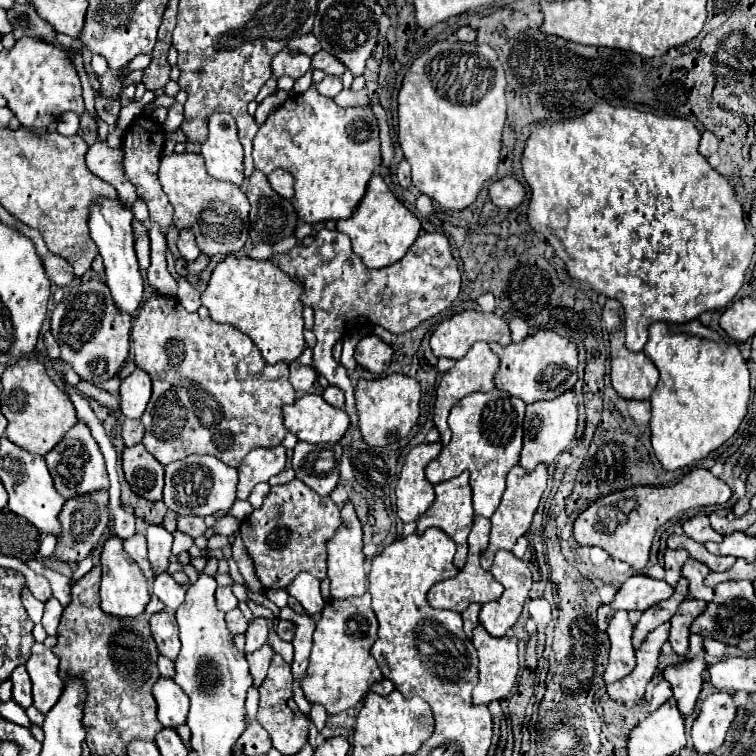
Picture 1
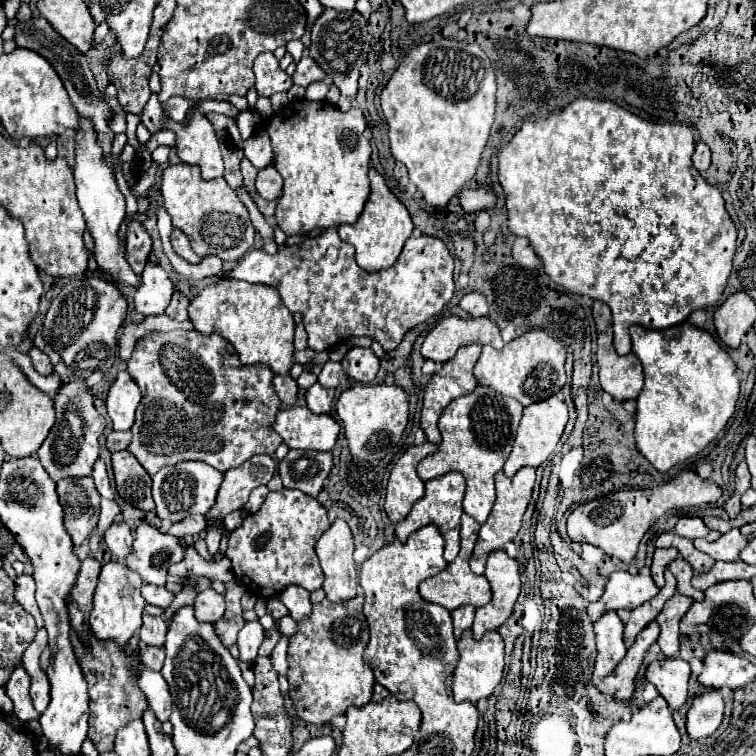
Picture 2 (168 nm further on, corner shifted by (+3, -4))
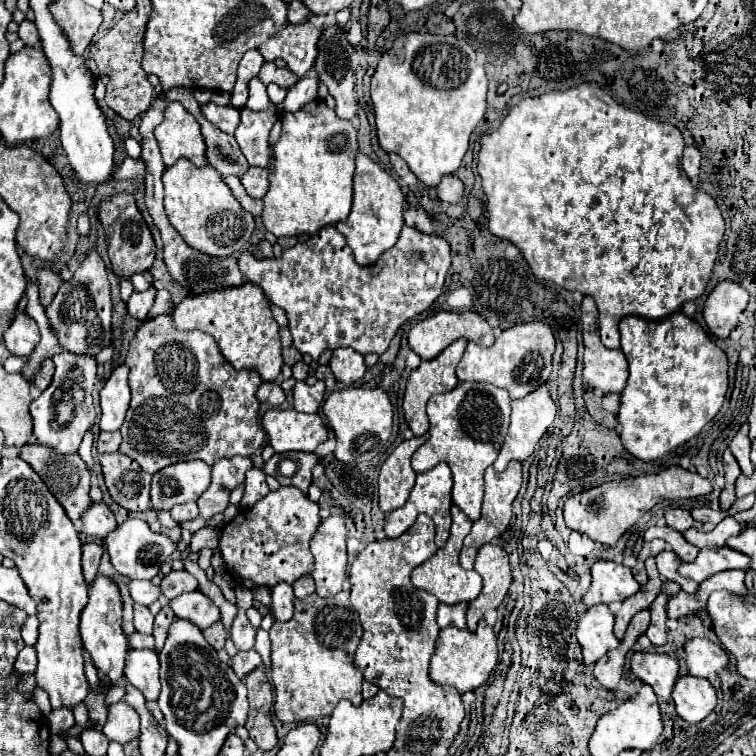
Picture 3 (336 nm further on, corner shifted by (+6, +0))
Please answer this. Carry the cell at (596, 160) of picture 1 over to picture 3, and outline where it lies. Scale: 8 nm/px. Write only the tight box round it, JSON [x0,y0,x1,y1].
[478,85,724,349]

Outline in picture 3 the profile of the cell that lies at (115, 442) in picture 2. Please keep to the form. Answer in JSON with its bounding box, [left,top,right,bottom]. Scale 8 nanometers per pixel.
[96,431,122,453]

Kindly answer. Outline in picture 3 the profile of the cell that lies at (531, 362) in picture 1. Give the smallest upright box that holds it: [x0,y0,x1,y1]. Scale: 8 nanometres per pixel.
[456,321,556,399]

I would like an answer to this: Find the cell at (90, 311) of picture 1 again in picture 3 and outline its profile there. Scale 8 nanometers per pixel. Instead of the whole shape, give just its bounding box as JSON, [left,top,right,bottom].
[46,249,112,355]

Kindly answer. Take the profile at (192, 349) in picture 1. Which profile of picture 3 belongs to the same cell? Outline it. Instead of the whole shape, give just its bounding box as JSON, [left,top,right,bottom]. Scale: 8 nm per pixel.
[120,315,266,473]

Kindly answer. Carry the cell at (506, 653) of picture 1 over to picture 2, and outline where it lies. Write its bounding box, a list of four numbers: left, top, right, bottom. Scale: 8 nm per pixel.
[451,631,505,703]

